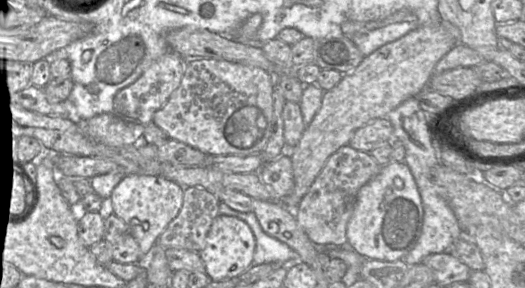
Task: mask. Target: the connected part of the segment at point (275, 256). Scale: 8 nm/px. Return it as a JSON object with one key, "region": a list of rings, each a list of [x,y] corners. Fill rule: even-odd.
{"region":[[[225,203],[219,205],[219,215],[236,217],[244,221],[252,230],[255,237],[255,250],[251,267],[267,263],[284,263],[288,266],[298,261],[297,255],[285,243],[267,235],[261,228],[253,212],[238,212]]]}

